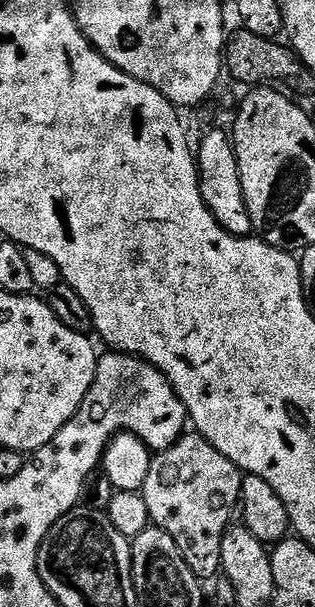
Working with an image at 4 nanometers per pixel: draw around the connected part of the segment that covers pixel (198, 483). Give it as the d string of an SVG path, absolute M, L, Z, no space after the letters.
M184 433L169 449L158 452L149 465L149 477L141 494L145 497L145 505L149 505L151 522L159 527L173 541L177 541L177 549L181 549L181 557L185 557L185 565L193 569L200 581L208 581L221 571L221 541L228 527L232 526L231 514L236 514L243 497L244 472L240 471L225 453L213 449L204 435Z

